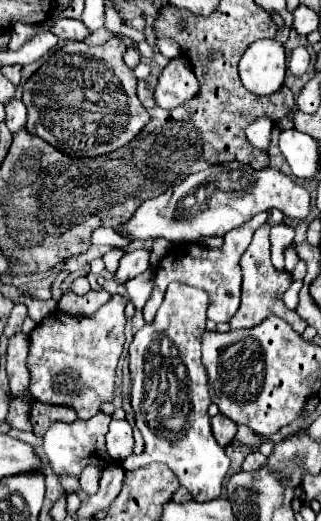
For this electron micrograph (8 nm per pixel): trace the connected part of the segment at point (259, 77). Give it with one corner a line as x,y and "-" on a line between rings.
275,38
253,42
239,62
243,86
259,96
277,92
283,86
285,72
285,46

